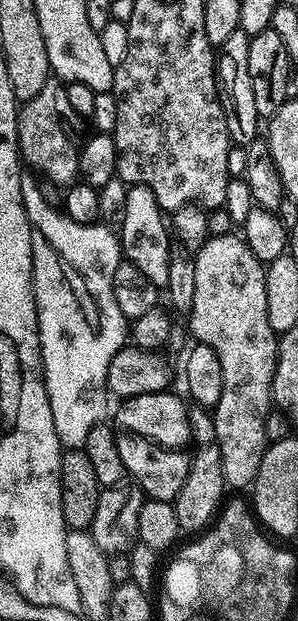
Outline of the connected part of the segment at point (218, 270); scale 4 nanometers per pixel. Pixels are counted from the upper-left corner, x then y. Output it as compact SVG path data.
M238 234L210 236L196 252L193 262L196 266L196 294L188 313L188 332L197 343L216 350L220 370L224 370L224 390L220 402L212 409L214 440L220 446L220 466L231 489L249 489L256 478L256 470L260 470L260 458L264 458L268 443L266 419L272 411L272 382L278 361L279 333L274 332L268 323L268 294L264 294L266 270L263 261L252 254L245 239Z

